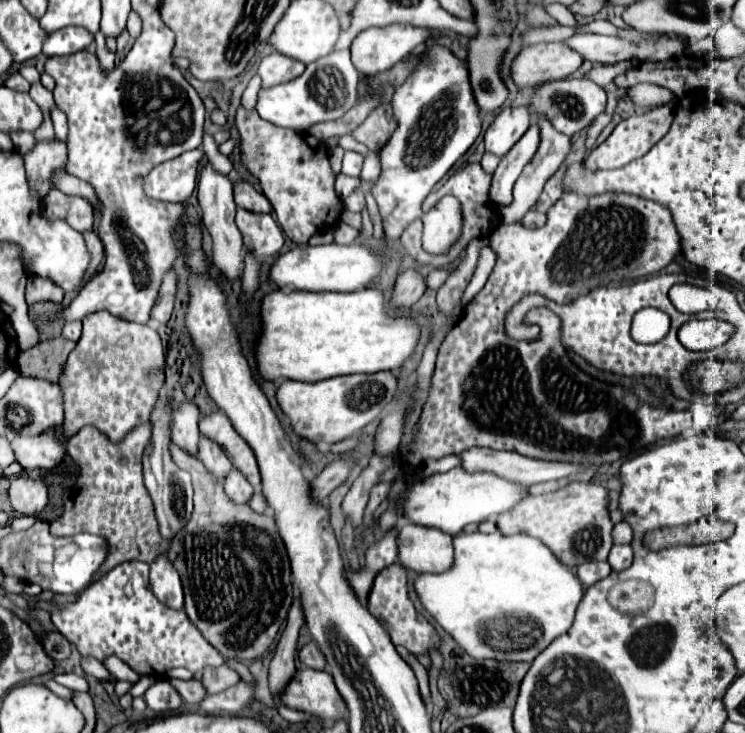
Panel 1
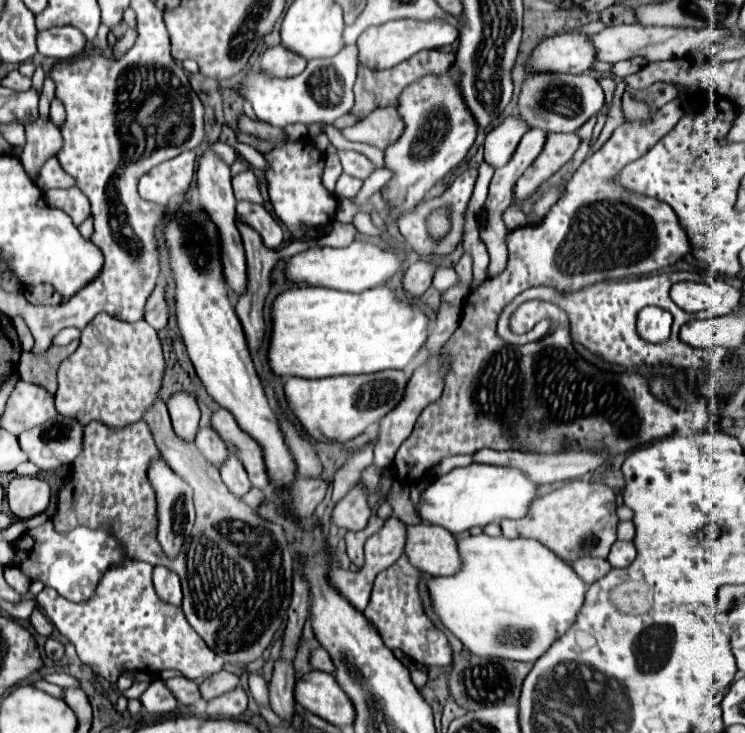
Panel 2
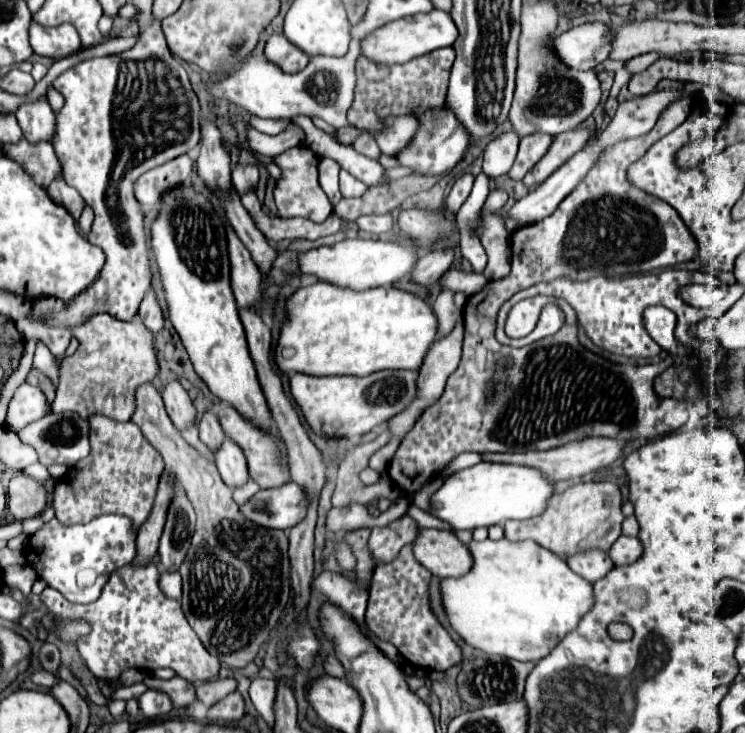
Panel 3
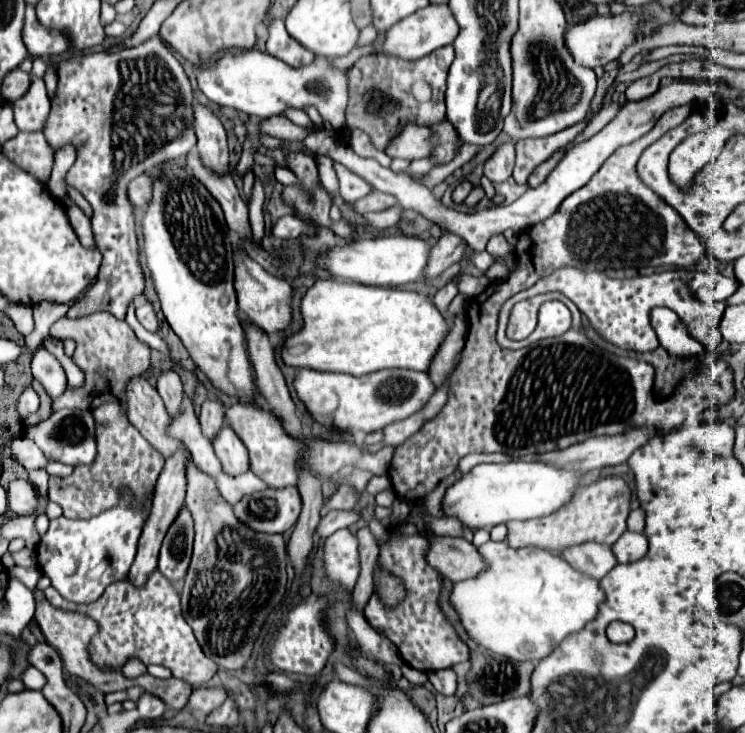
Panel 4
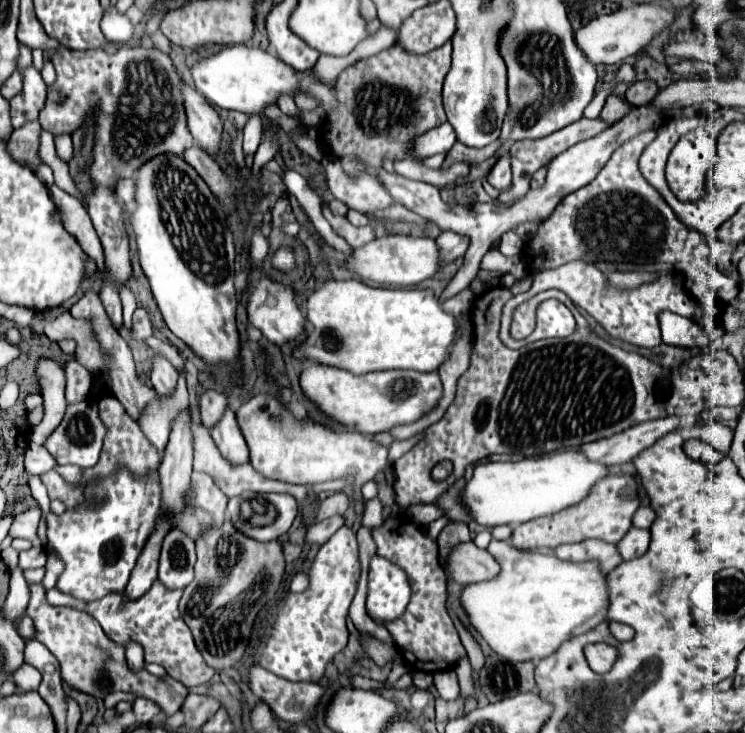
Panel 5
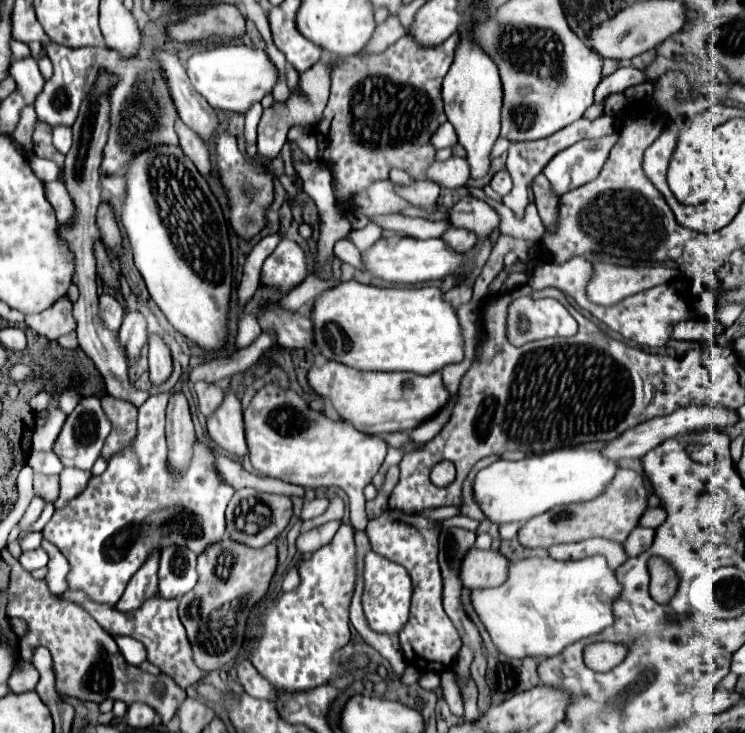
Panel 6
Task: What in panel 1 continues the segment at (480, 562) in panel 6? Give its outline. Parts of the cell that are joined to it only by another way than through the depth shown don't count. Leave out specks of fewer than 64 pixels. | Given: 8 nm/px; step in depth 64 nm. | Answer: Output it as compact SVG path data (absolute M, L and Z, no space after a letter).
M404 524L398 534L398 562L420 574L440 574L452 568L452 536L438 528Z

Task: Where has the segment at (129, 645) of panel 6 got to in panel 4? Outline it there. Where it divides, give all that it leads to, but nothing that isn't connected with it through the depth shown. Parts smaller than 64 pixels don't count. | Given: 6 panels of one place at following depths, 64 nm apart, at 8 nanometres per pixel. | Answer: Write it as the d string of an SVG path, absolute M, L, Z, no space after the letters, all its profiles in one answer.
M132 658L132 660L128 660L128 662L122 666L122 670L124 670L124 676L128 676L128 678L136 678L136 676L140 676L140 674L146 672L146 666L144 666L140 660Z

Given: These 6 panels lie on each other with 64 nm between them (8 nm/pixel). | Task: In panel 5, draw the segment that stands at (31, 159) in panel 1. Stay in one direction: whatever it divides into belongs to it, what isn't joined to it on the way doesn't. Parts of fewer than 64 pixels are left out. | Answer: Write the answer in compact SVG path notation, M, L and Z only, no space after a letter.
M34 66L18 68L22 76L22 90L10 100L10 118L12 126L20 128L26 120L38 118L40 108L46 100L46 82Z

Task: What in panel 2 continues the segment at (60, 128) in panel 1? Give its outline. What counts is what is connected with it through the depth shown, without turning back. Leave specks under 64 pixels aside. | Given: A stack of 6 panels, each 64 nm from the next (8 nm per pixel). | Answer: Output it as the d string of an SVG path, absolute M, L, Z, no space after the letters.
M54 98L52 104L50 104L50 118L52 118L52 122L54 122L58 128L60 128L62 122L64 122L64 106L62 106L62 102L60 102L58 98Z

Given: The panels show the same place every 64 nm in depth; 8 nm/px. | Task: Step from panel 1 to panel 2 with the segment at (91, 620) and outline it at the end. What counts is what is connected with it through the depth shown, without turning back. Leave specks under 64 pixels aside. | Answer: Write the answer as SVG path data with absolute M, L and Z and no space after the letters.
M126 560L118 564L116 568L110 568L106 576L102 578L96 594L88 602L74 604L66 598L62 598L56 590L44 588L38 596L36 602L46 610L46 616L52 620L52 624L64 634L70 642L74 642L76 652L80 660L92 668L92 672L108 682L116 682L118 676L126 670L136 670L136 672L148 672L148 674L158 674L164 668L174 668L184 674L188 680L202 680L212 676L214 672L220 672L224 666L224 660L216 656L204 640L194 632L194 628L188 624L182 608L168 604L158 598L154 584L152 584L152 564L148 562L138 562L138 560Z

